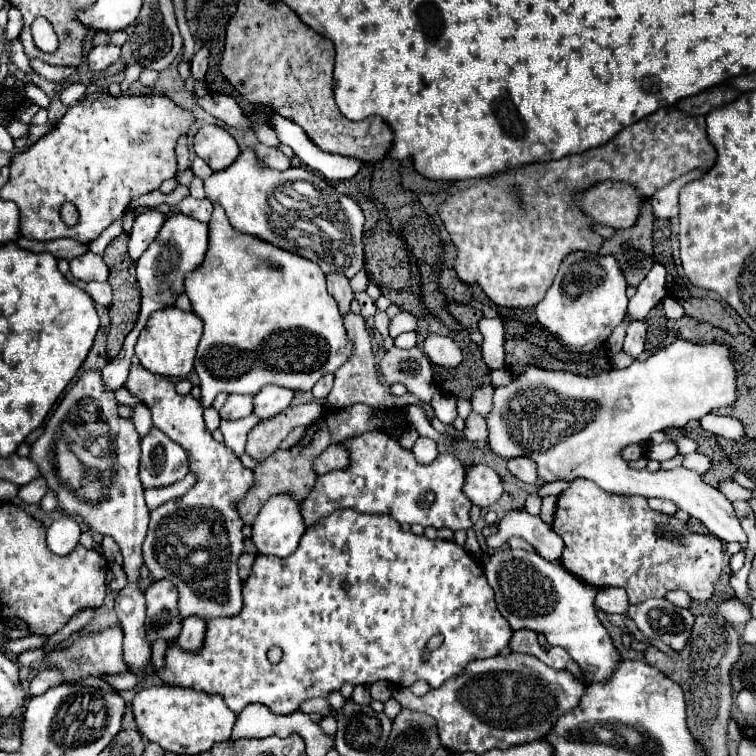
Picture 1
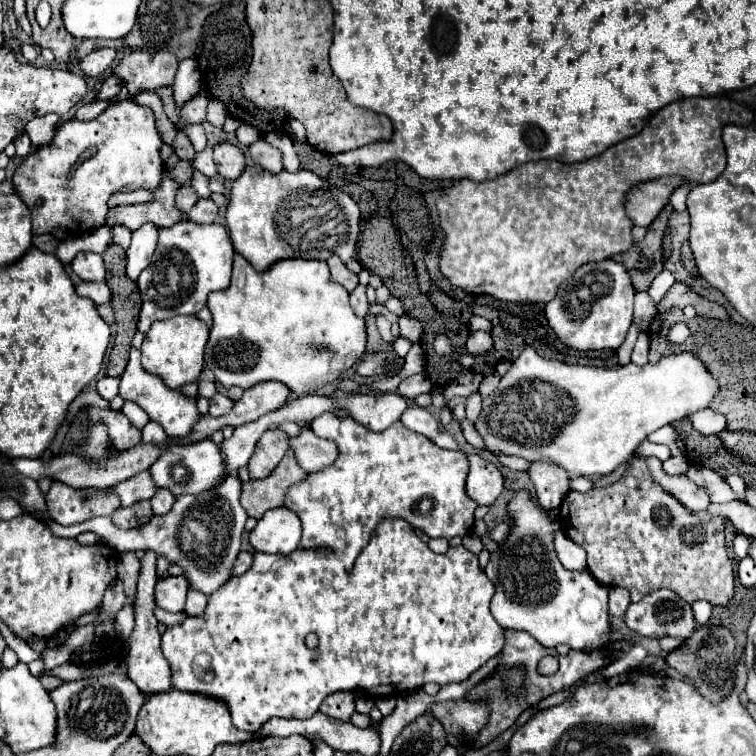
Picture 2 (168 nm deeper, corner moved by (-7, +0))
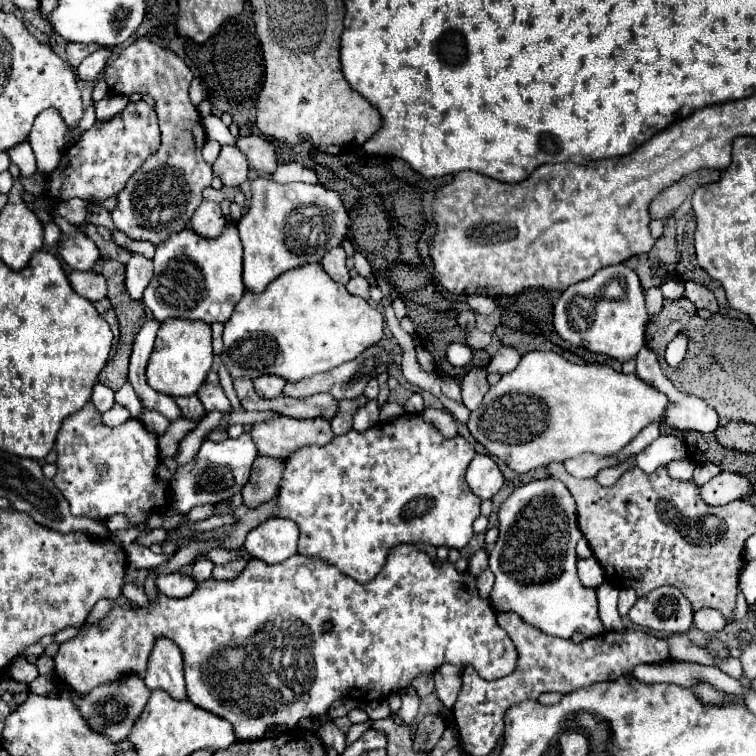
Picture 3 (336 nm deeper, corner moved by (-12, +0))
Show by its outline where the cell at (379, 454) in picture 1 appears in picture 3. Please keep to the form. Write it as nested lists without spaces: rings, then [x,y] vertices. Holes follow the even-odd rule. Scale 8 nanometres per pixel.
[[[404,414],[404,416],[398,416],[396,420],[392,420],[388,424],[374,424],[372,428],[368,428],[364,432],[350,430],[348,434],[336,436],[332,440],[332,444],[300,448],[300,452],[296,452],[292,458],[286,460],[286,470],[284,470],[282,484],[280,484],[280,502],[278,502],[280,512],[275,517],[290,518],[290,520],[294,520],[300,526],[300,542],[298,542],[298,552],[300,554],[312,556],[312,558],[322,558],[322,560],[332,560],[350,578],[354,578],[358,582],[368,582],[368,580],[372,580],[372,576],[376,576],[380,572],[380,568],[384,566],[388,550],[392,546],[396,546],[396,544],[402,544],[402,542],[422,542],[422,544],[448,546],[448,548],[458,548],[458,550],[468,544],[468,540],[474,534],[472,532],[472,522],[480,516],[480,502],[482,502],[478,496],[472,494],[472,490],[468,488],[468,484],[464,480],[466,468],[468,468],[468,464],[470,464],[474,454],[476,452],[474,452],[472,444],[468,444],[462,436],[446,440],[432,424],[424,422],[420,414]]]

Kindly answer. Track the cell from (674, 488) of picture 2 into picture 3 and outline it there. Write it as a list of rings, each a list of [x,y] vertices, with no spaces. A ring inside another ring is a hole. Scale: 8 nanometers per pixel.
[[[722,472],[704,486],[700,486],[700,498],[710,504],[710,506],[724,506],[732,500],[752,496],[754,486],[746,476],[732,474],[732,472]]]

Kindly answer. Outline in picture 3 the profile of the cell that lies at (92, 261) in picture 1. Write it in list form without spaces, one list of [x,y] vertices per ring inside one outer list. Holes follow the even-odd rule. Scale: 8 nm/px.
[[[76,234],[76,236],[62,236],[60,242],[60,254],[64,258],[64,262],[80,272],[88,272],[94,270],[96,262],[102,258],[98,246],[84,234]]]

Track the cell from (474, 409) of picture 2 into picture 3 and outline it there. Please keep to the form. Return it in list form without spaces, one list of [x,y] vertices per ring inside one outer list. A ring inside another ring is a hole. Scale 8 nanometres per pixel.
[[[470,366],[466,376],[462,378],[462,402],[468,410],[476,410],[486,392],[490,390],[486,376],[484,376],[484,366]]]

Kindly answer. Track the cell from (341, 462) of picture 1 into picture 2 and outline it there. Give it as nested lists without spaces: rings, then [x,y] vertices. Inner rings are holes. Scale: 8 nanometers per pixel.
[[[309,426],[301,428],[297,436],[289,436],[289,448],[305,472],[319,472],[337,458],[337,446],[327,438],[315,436]]]

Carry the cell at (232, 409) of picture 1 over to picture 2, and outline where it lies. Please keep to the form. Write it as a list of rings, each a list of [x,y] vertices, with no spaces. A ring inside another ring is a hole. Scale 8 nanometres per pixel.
[[[217,392],[213,398],[209,398],[209,414],[211,414],[211,416],[223,416],[223,414],[227,414],[231,408],[233,408],[233,402],[231,402],[227,396],[219,394],[219,392]]]

